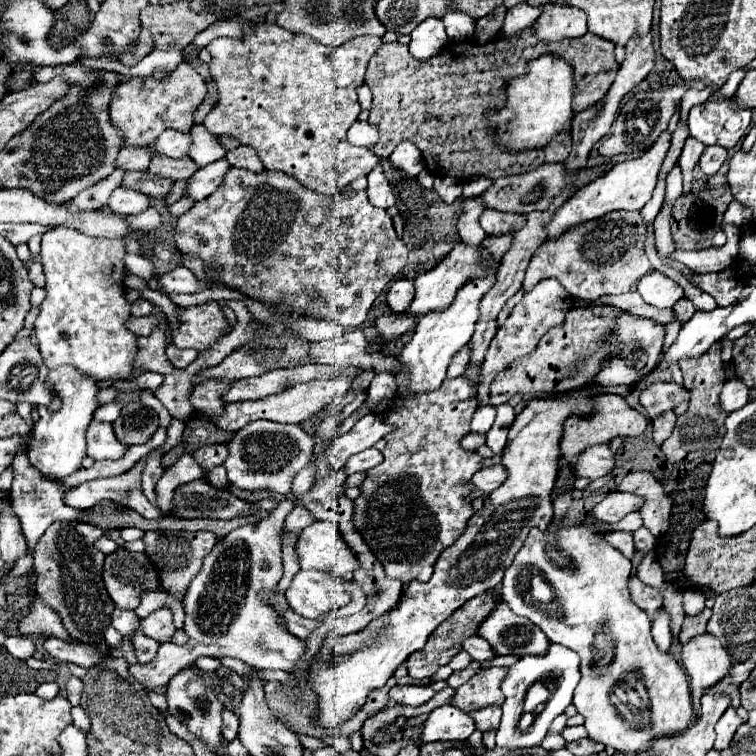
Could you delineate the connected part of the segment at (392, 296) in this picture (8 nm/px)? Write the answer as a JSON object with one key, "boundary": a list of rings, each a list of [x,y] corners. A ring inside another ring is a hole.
{"boundary":[[[396,280],[386,294],[386,302],[394,314],[404,312],[410,306],[412,298],[414,298],[414,282],[412,280]]]}

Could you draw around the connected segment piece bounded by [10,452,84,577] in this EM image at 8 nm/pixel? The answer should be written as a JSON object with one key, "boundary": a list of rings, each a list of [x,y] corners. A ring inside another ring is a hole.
{"boundary":[[[18,452],[18,456],[14,456],[14,462],[12,462],[12,468],[14,468],[14,484],[12,484],[12,490],[10,490],[10,496],[14,498],[12,506],[14,506],[14,512],[16,516],[20,518],[20,524],[22,524],[22,534],[26,538],[26,544],[28,544],[28,552],[24,556],[18,558],[16,566],[12,568],[10,574],[13,577],[28,574],[34,566],[34,558],[32,558],[32,552],[34,552],[34,546],[38,544],[40,536],[46,532],[46,528],[52,524],[52,522],[64,522],[64,520],[76,520],[80,518],[84,512],[76,512],[76,508],[66,508],[66,504],[62,504],[62,492],[66,488],[58,486],[56,482],[40,482],[38,480],[38,470],[30,464],[28,456],[24,452]]]}

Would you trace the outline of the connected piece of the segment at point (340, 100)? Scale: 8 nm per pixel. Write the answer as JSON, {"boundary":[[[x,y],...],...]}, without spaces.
{"boundary":[[[260,24],[244,38],[216,38],[206,46],[212,54],[210,74],[218,84],[218,104],[206,116],[204,126],[216,136],[234,136],[252,146],[266,170],[278,170],[322,196],[338,194],[352,180],[366,176],[380,162],[368,148],[352,146],[346,138],[348,128],[362,112],[358,104],[358,86],[364,84],[364,72],[382,40],[378,36],[358,36],[342,48],[324,46],[302,32],[290,32],[276,24]]]}

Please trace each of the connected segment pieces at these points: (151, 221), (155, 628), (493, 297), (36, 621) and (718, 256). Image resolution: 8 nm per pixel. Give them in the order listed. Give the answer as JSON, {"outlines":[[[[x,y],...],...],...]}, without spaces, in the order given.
{"outlines":[[[[148,208],[138,216],[124,216],[130,222],[132,230],[156,230],[162,224],[162,216],[156,208]]],[[[166,608],[154,610],[150,616],[140,620],[140,632],[154,640],[170,640],[174,626],[172,626],[172,612]]],[[[566,186],[556,198],[554,198],[554,204],[552,206],[548,206],[548,210],[544,210],[544,212],[532,212],[532,214],[528,214],[526,218],[528,218],[528,222],[524,224],[524,228],[522,230],[518,230],[516,234],[514,234],[514,244],[512,244],[512,248],[506,252],[506,256],[502,258],[502,264],[500,264],[500,272],[498,272],[498,280],[496,280],[496,286],[484,296],[484,300],[482,300],[482,304],[480,304],[480,320],[478,320],[478,324],[476,324],[476,332],[474,332],[474,336],[472,336],[472,340],[470,340],[470,346],[472,346],[472,358],[470,358],[470,366],[480,366],[482,364],[482,360],[484,360],[484,354],[486,354],[486,348],[488,348],[488,344],[490,344],[490,340],[494,338],[494,334],[496,334],[496,330],[498,330],[498,322],[496,322],[496,316],[498,316],[498,312],[500,312],[500,308],[504,306],[504,302],[510,298],[510,296],[514,296],[516,292],[518,292],[518,288],[522,288],[522,282],[524,282],[524,272],[526,272],[526,268],[528,268],[528,262],[530,262],[530,258],[532,258],[532,254],[534,254],[534,250],[546,240],[546,232],[544,232],[544,224],[554,216],[554,212],[558,210],[558,206],[560,204],[564,204],[570,196],[574,196],[574,192],[576,192],[576,188],[574,186]]],[[[34,596],[32,612],[18,622],[18,628],[22,634],[46,634],[70,642],[62,628],[62,620],[58,620],[58,616],[50,608],[46,608],[46,604],[42,604],[38,596]]],[[[722,222],[722,230],[728,236],[728,242],[722,248],[708,248],[708,250],[682,251],[676,252],[676,260],[686,264],[698,274],[708,274],[708,272],[722,272],[726,270],[736,254],[738,254],[738,228],[734,224]]]]}

